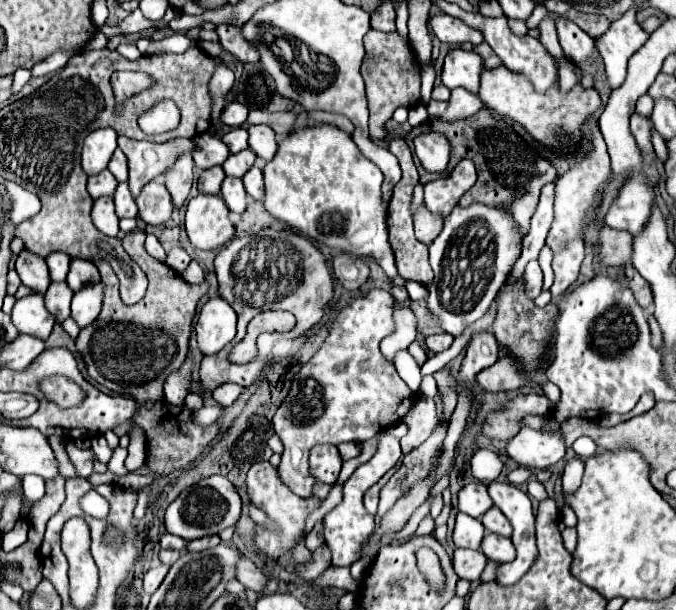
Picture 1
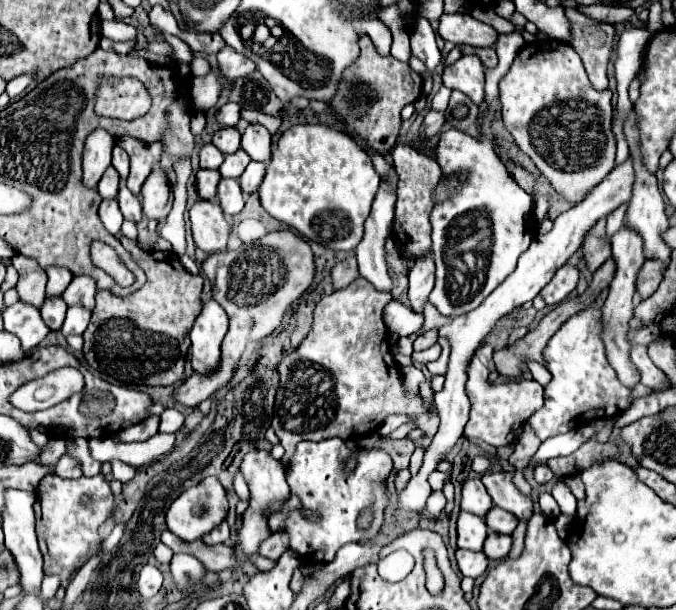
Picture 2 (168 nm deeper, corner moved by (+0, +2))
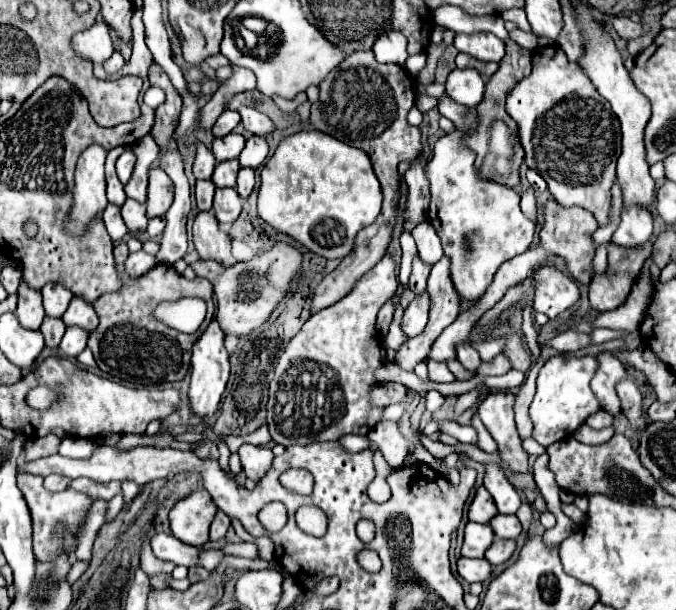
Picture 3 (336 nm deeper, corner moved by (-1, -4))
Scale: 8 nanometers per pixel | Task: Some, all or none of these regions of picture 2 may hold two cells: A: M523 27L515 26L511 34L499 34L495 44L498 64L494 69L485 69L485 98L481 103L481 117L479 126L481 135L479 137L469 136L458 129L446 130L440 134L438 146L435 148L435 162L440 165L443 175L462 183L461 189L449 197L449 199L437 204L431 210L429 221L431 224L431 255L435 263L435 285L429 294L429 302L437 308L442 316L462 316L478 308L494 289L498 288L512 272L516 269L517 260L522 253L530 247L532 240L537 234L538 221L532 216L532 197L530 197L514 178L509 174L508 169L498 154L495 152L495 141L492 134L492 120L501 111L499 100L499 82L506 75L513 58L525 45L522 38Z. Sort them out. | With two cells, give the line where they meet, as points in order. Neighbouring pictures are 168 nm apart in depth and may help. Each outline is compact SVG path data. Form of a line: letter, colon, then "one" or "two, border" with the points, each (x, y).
A: one

